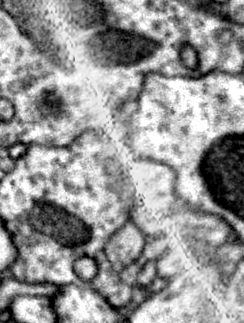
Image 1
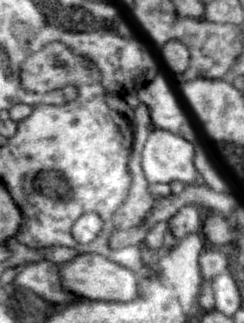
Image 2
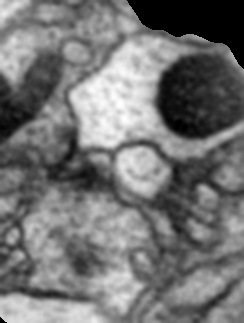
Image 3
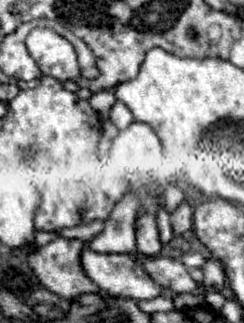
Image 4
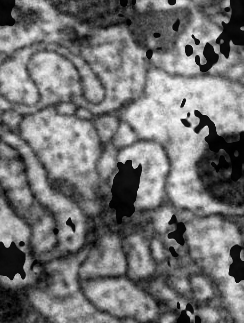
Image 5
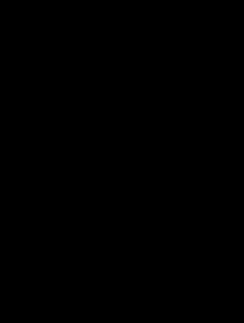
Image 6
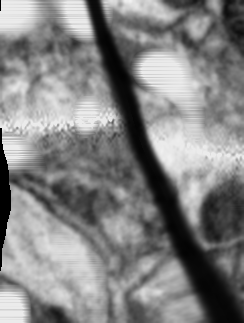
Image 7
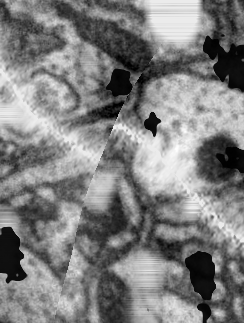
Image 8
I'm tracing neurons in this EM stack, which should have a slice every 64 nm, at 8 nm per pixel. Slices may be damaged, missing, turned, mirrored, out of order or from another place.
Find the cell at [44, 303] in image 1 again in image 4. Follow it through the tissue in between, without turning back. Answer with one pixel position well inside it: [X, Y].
[56, 265]

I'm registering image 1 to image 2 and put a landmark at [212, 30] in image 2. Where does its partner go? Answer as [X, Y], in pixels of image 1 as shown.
[221, 31]

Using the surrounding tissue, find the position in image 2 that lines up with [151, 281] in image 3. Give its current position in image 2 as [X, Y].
[80, 244]

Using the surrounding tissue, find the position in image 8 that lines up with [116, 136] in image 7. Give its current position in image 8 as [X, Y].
[55, 159]

